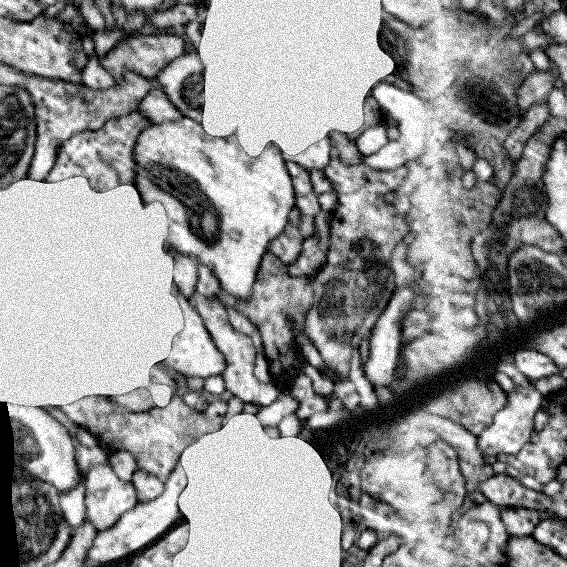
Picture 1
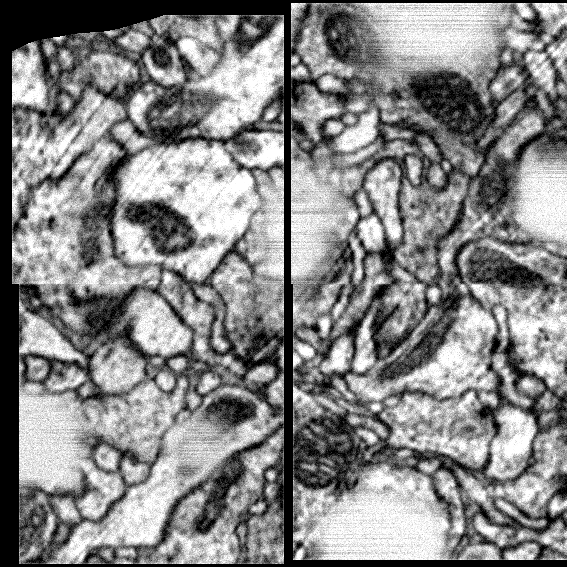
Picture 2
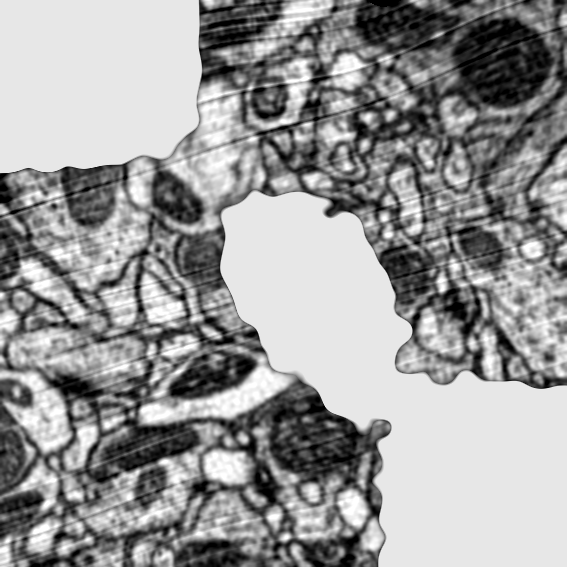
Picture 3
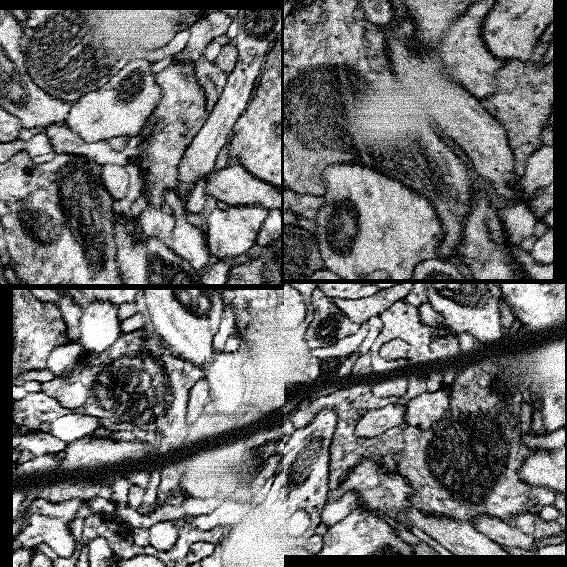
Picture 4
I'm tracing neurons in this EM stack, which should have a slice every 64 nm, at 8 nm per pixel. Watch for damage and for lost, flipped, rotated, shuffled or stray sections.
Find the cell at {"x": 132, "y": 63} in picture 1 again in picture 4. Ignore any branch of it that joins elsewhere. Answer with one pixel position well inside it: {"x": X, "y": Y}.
{"x": 524, "y": 92}

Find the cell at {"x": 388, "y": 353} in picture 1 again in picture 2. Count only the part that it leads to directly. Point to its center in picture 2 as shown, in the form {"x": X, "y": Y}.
{"x": 343, "y": 348}

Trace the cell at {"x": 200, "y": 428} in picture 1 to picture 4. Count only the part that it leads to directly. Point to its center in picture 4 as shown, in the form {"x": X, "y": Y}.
{"x": 167, "y": 131}

